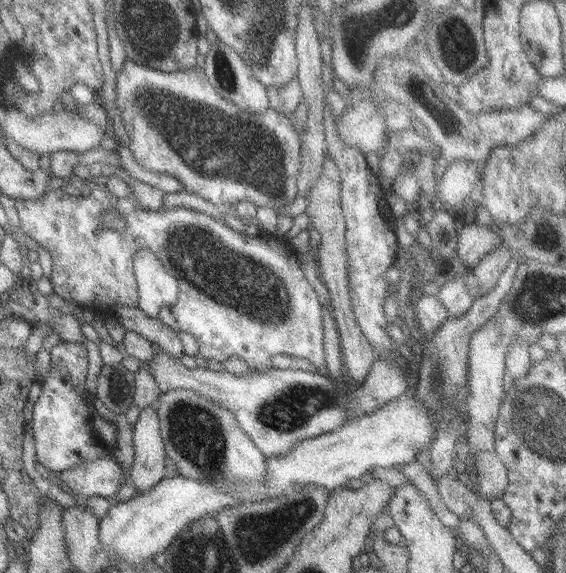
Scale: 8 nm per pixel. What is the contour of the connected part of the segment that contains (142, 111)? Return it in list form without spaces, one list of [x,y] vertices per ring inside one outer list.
[[[126,59],[122,70],[117,72],[116,106],[120,110],[122,124],[128,135],[128,148],[130,149],[132,158],[139,163],[140,166],[147,168],[150,172],[158,174],[168,174],[177,178],[183,187],[196,196],[202,197],[204,200],[211,202],[214,206],[225,208],[235,205],[237,202],[251,202],[258,206],[268,206],[273,209],[283,208],[299,196],[297,191],[297,176],[301,169],[300,156],[300,136],[299,132],[294,129],[292,121],[288,115],[282,114],[272,108],[265,110],[262,114],[249,114],[228,102],[226,98],[222,98],[207,79],[205,72],[196,66],[190,70],[176,70],[168,73],[167,71],[154,70],[149,66],[136,64],[133,60]]]

